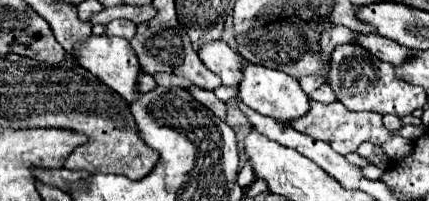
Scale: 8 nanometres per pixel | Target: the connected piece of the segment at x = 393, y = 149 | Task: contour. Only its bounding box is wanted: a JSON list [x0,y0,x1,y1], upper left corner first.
[291,101,411,159]

